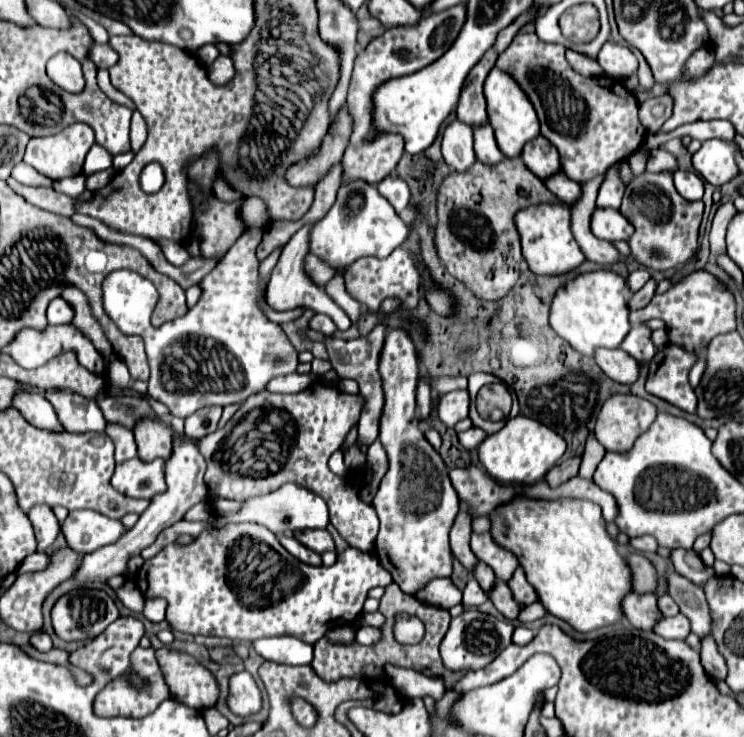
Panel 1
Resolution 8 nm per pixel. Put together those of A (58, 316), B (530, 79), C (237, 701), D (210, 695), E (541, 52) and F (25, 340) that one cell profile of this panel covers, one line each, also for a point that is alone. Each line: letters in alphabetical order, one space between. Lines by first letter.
A
B E
C
D
F

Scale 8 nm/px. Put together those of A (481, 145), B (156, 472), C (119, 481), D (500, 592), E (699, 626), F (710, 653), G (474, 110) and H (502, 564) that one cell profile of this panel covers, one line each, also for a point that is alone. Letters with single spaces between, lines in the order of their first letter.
A
B C
D
E
F
G
H

